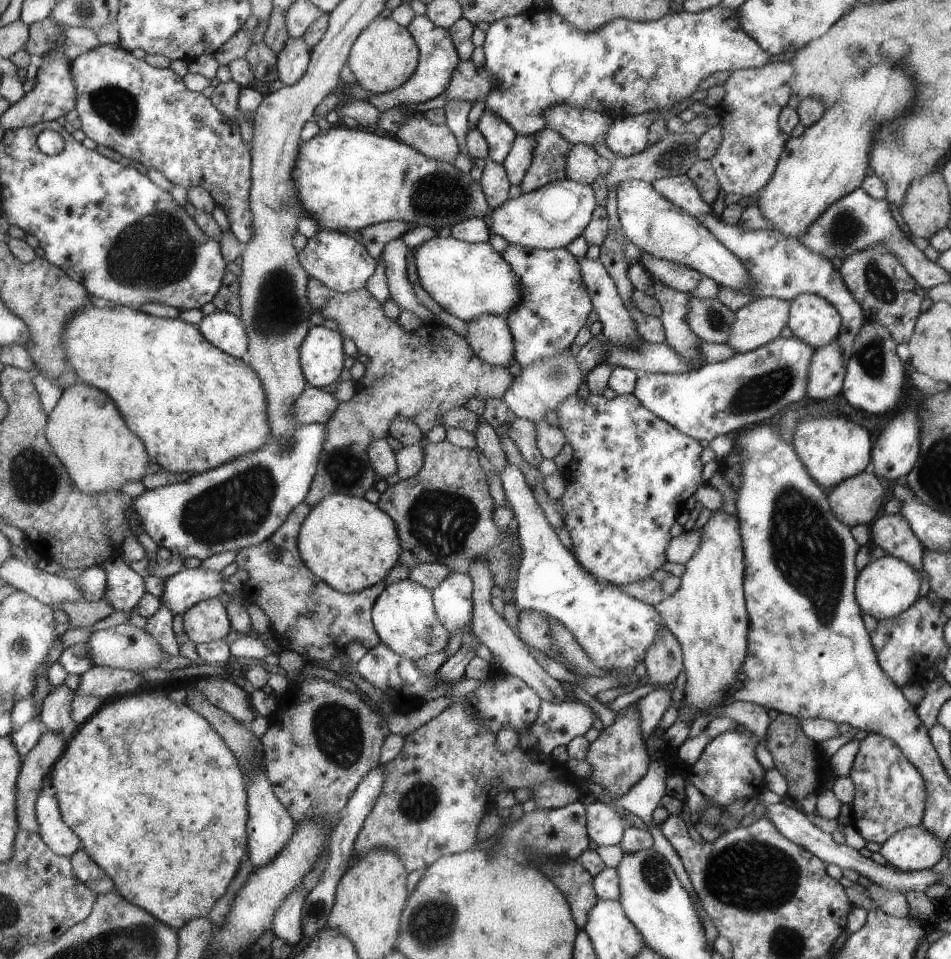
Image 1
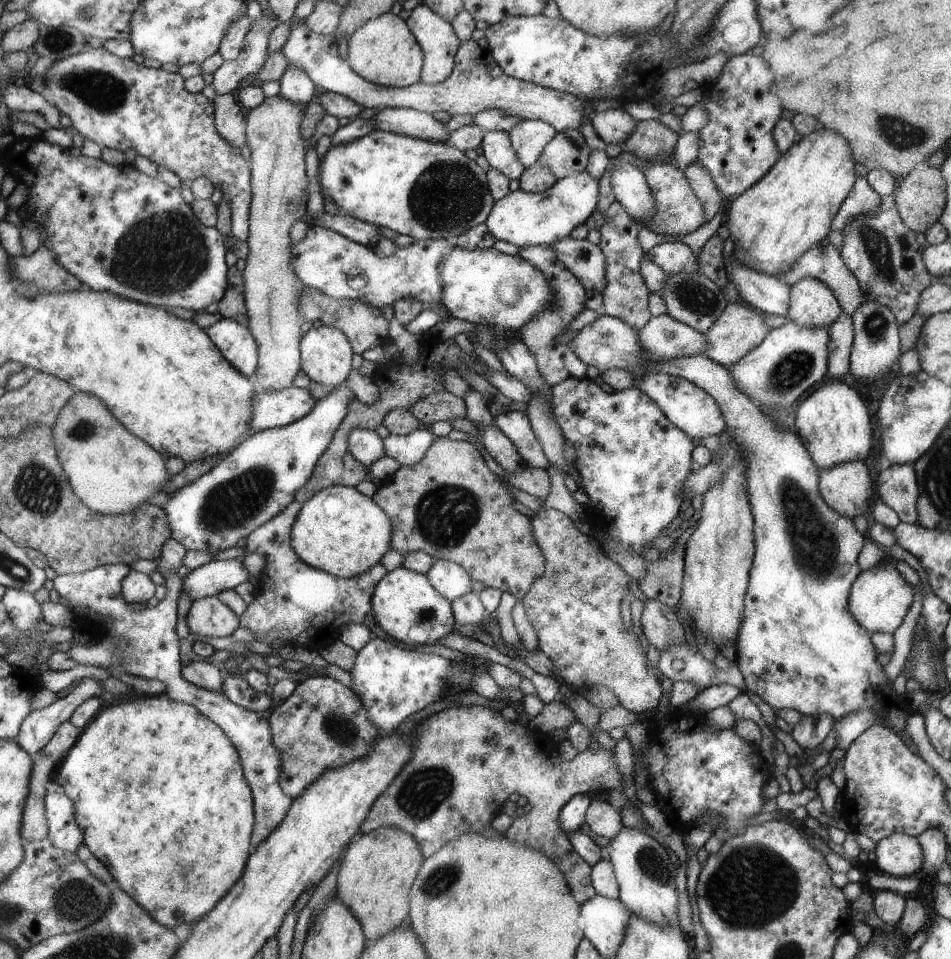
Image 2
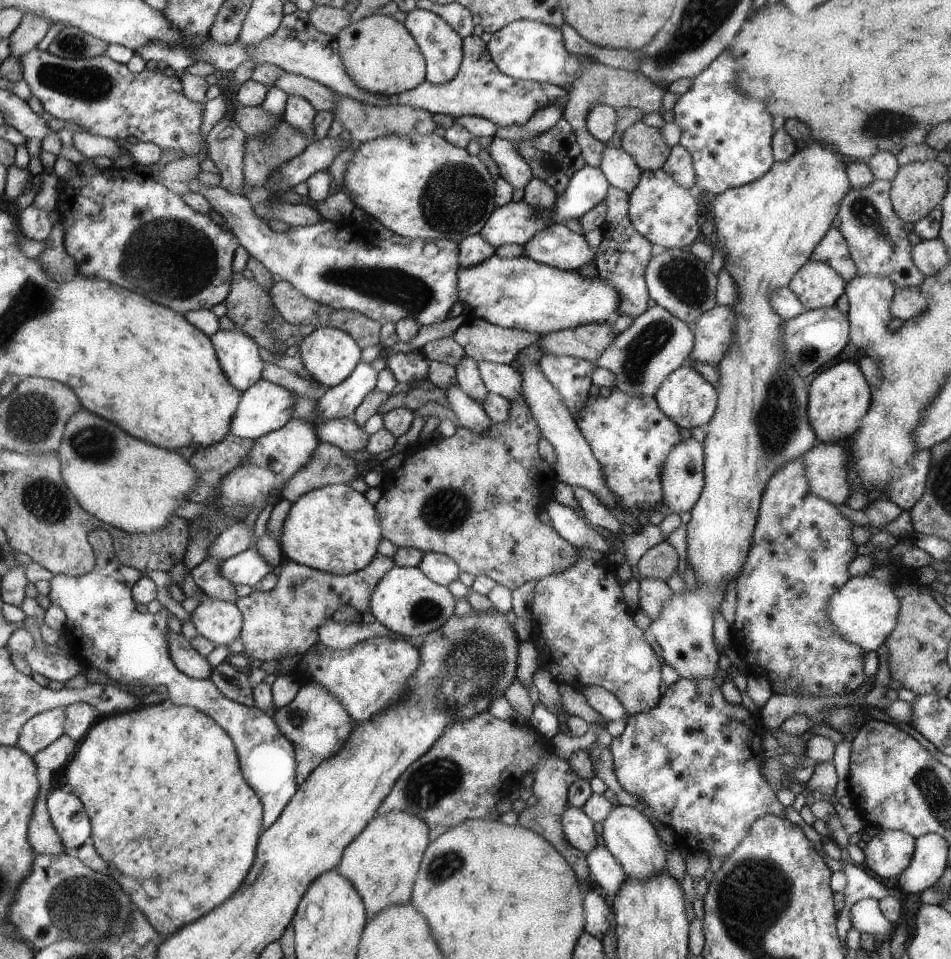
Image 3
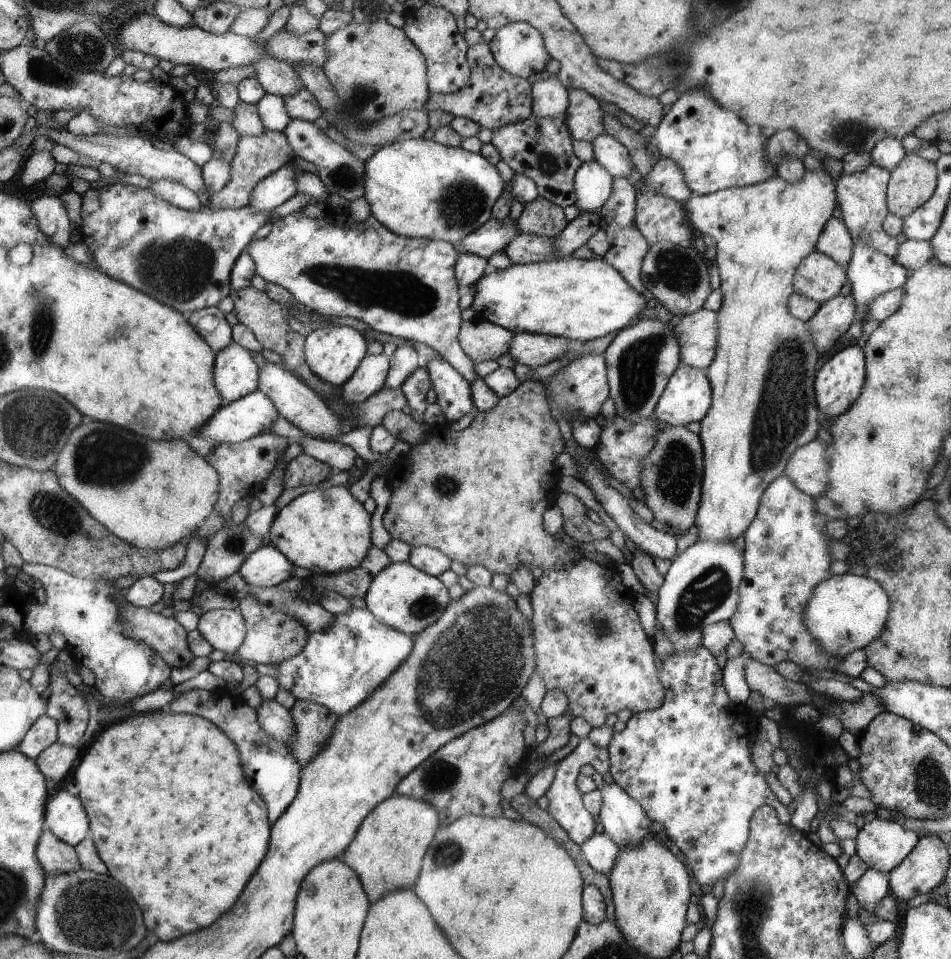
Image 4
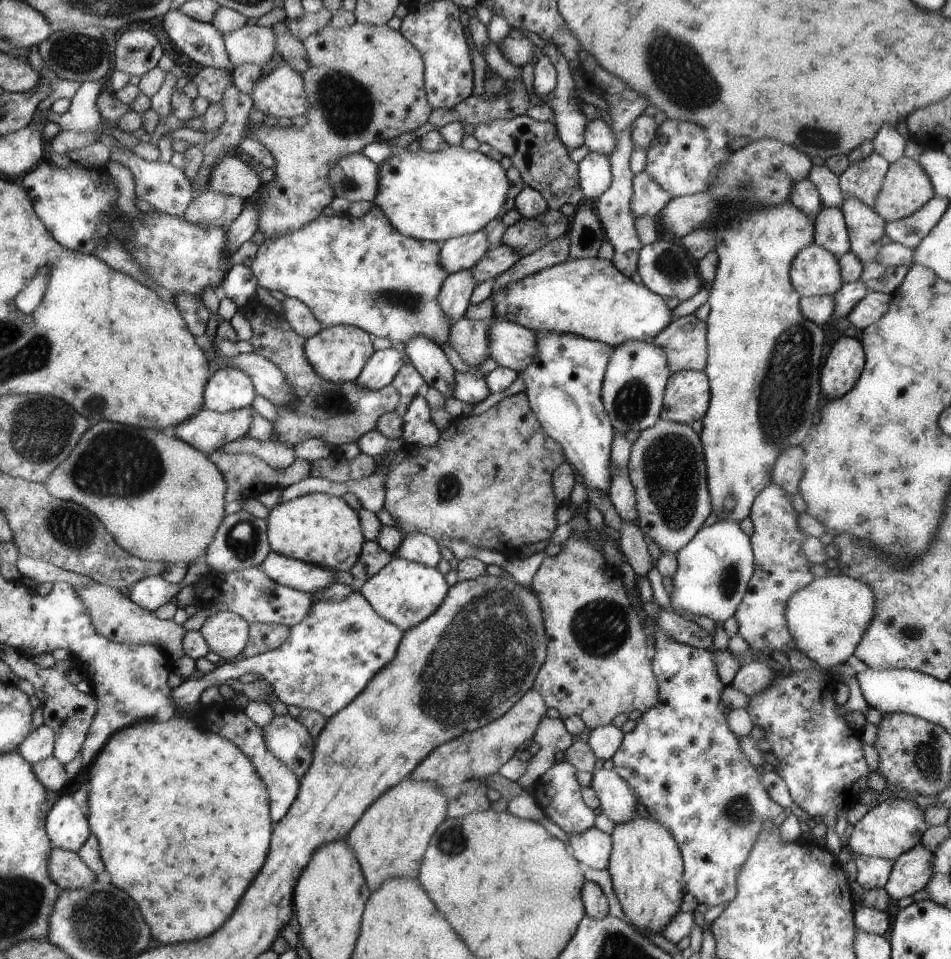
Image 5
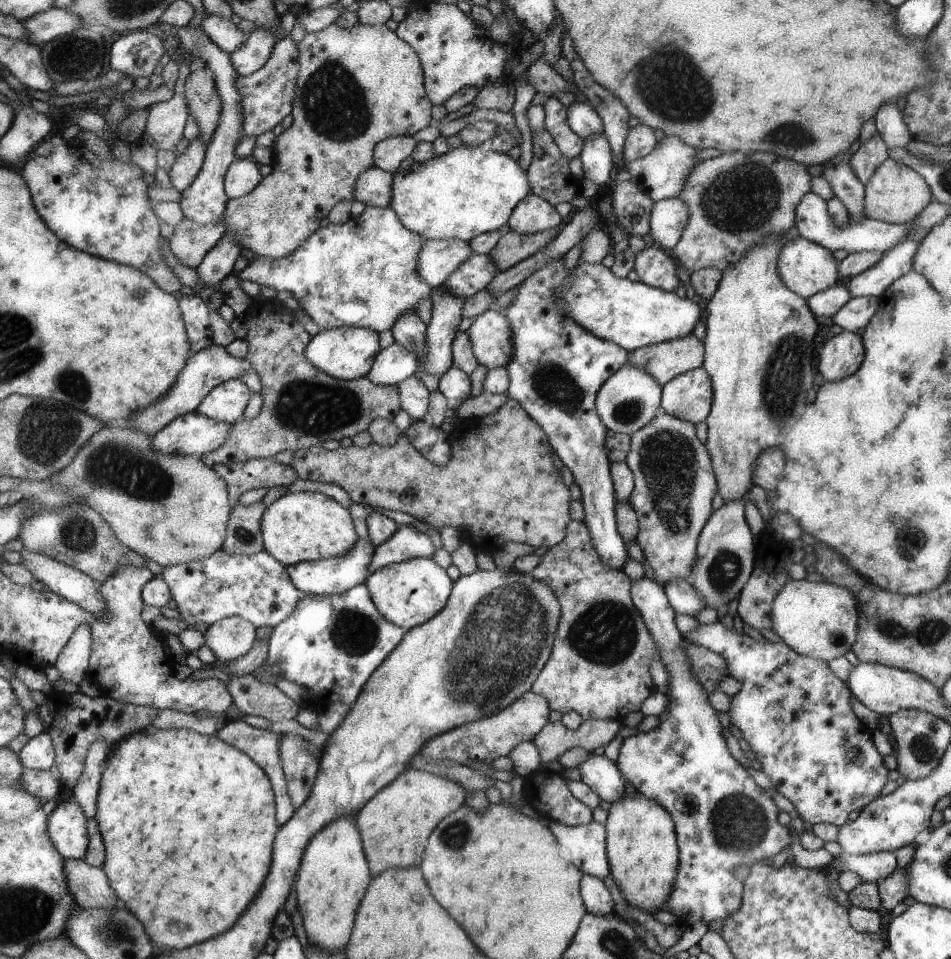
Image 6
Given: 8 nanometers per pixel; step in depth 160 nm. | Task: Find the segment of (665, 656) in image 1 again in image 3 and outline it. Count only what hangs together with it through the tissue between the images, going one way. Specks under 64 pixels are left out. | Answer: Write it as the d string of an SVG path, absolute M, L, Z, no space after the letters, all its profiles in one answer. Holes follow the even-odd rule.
M641 578L638 584L638 608L651 621L655 620L672 592L667 584L657 579Z

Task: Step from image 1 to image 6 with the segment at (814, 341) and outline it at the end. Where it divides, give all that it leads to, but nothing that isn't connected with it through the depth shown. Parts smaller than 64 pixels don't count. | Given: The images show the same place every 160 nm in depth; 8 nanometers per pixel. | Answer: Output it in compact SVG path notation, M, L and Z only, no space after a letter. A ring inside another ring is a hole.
M793 233L780 249L776 269L783 284L794 293L808 299L816 292L833 287L840 282L838 262L833 259L831 251L823 245L815 244Z

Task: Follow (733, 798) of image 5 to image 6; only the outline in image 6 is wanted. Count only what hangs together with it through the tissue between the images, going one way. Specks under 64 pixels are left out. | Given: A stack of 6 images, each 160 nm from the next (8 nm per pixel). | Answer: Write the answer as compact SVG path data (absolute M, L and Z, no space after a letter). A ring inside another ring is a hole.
M641 577L630 583L630 595L635 608L643 616L647 630L655 641L660 662L669 675L666 692L668 702L665 710L658 715L658 724L652 730L622 739L614 763L637 793L662 805L673 817L680 852L679 868L672 892L660 910L673 912L675 924L683 930L695 922L702 922L707 926L711 920L722 921L742 904L742 882L733 877L733 867L743 864L750 867L760 860L770 861L780 850L789 848L790 828L777 823L780 810L773 804L767 791L761 790L729 754L721 736L717 712L709 706L704 686L691 674L690 662L682 649L683 636L675 626L674 609L666 599L665 588L653 580Z

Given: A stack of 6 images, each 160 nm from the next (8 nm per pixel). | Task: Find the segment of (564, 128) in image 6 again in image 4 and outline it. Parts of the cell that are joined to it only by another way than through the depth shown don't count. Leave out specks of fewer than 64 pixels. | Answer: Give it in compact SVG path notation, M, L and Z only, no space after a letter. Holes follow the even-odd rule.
M569 89L565 112L567 131L572 140L591 142L604 130L603 114L595 97L581 89Z

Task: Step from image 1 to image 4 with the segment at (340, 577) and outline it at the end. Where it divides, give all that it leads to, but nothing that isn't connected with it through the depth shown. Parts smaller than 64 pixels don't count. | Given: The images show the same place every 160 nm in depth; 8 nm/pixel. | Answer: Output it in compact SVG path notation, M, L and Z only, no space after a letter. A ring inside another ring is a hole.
M347 484L332 486L329 488L316 488L293 498L283 507L273 521L269 543L277 547L294 566L300 566L310 570L313 575L333 574L359 566L366 558L370 548L370 514L351 494Z

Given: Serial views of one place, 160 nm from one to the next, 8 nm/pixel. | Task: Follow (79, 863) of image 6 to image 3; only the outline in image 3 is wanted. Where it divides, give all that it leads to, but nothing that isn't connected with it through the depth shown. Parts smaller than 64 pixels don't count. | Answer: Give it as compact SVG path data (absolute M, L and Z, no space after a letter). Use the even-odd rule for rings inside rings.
M39 791L34 816L29 827L30 843L38 854L58 855L66 850L61 835L57 832L48 807L48 798Z

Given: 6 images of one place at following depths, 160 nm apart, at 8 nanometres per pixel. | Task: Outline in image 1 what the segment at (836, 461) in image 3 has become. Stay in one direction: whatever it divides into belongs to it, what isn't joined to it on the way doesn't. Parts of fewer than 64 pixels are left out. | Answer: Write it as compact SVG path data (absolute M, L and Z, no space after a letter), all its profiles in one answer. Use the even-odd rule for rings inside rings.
M867 465L865 471L829 489L826 495L834 516L844 525L852 527L872 522L881 508L885 492L872 473L872 466Z

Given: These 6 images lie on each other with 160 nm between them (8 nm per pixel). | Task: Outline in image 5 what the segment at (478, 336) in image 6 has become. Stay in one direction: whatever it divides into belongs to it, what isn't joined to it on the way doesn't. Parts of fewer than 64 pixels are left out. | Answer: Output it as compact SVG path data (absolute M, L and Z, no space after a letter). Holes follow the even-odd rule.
M491 316L487 332L490 356L498 366L520 373L536 352L536 334L521 325Z

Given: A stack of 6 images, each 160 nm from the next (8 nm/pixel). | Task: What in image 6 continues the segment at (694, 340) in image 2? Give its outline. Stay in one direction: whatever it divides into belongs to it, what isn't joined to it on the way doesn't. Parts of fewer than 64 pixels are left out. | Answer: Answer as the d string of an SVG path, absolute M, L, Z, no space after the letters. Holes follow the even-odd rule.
M623 363L605 383L602 384L595 402L596 411L607 430L630 436L647 424L660 410L661 385L643 367Z

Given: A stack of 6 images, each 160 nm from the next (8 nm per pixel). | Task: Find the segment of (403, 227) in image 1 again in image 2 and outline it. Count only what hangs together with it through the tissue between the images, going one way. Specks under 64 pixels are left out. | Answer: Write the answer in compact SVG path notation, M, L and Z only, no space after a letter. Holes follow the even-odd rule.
M323 212L321 216L307 221L307 224L333 229L335 232L342 233L350 241L355 241L365 246L369 245L370 247L373 247L381 236L374 224L366 223L343 214L331 216Z

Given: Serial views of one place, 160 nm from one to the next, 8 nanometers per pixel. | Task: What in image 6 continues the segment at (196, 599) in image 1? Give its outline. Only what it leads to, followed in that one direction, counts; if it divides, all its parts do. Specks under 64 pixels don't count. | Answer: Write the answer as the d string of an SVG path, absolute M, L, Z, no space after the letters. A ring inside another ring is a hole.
M369 538L359 539L350 551L347 551L337 558L329 557L326 559L301 561L297 564L286 566L287 576L291 584L304 592L314 595L338 595L347 589L363 582L367 576L367 567L371 562L375 546L370 542Z

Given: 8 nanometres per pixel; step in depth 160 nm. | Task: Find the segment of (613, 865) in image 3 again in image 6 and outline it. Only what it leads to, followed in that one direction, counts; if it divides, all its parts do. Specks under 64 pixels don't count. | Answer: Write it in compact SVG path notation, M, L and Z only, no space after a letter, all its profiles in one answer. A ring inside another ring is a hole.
M548 821L548 827L558 837L568 862L575 865L584 875L602 879L610 871L606 853L606 828L591 821L584 825L570 827L557 821Z

